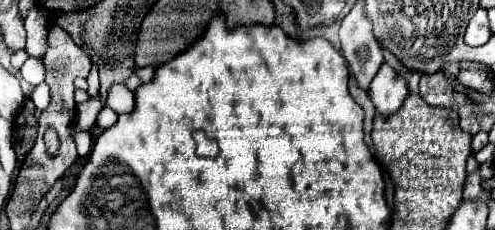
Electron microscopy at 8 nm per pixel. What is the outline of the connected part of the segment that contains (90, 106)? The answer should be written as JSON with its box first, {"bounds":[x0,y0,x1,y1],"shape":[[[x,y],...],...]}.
{"bounds":[75,99,101,131],"shape":[[[89,99],[83,105],[77,105],[77,117],[75,117],[75,125],[81,131],[89,131],[95,125],[97,113],[101,111],[101,99]]]}

